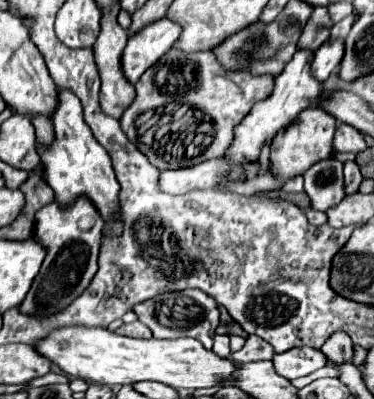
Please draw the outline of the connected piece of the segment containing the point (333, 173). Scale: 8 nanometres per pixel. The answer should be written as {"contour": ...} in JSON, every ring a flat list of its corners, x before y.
{"contour":[[328,158,304,172,304,192,308,194,312,208,328,212,342,202,346,196,342,166,340,160]]}

